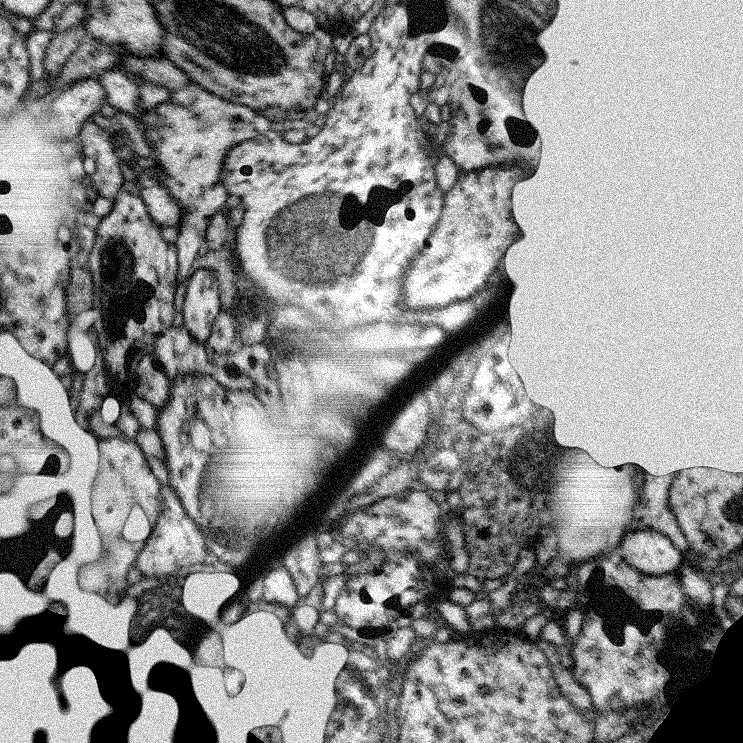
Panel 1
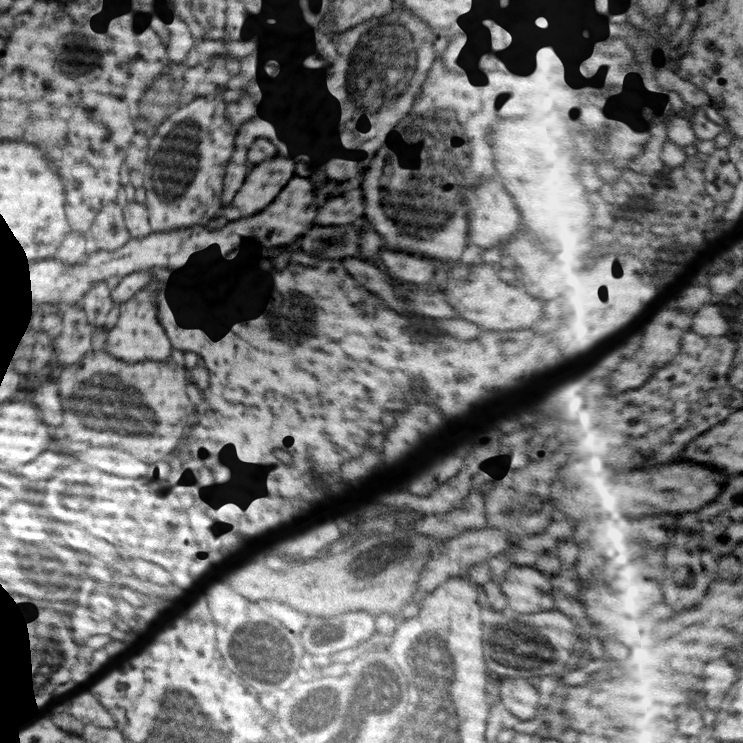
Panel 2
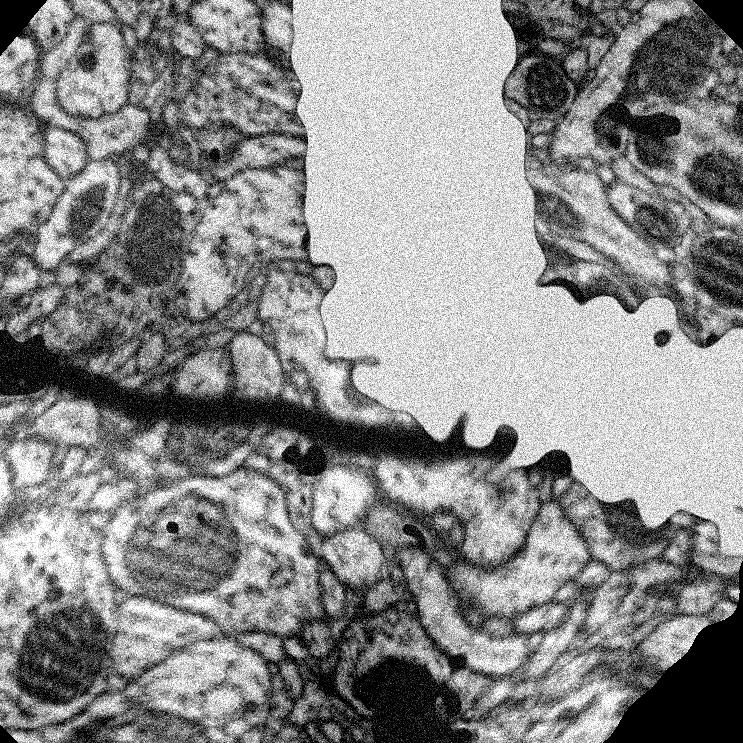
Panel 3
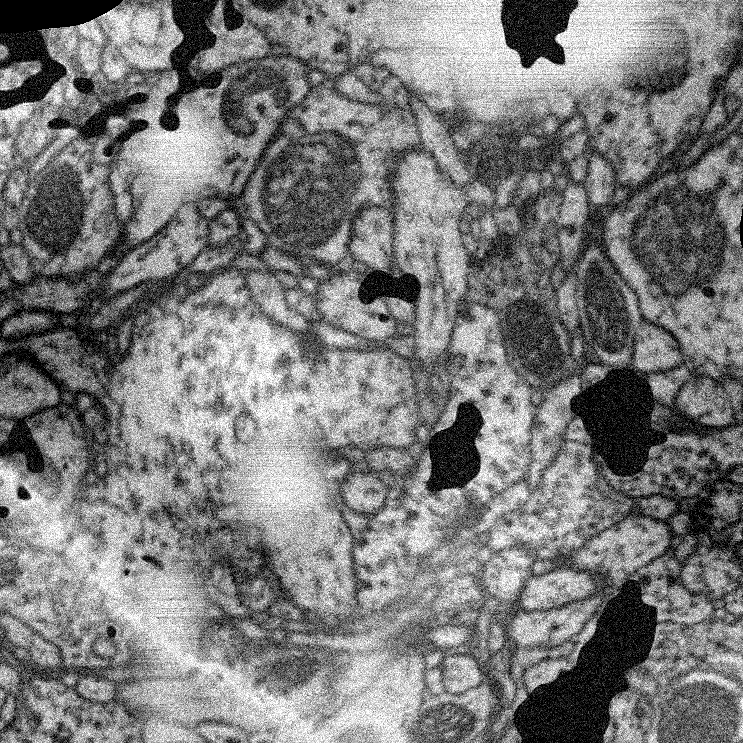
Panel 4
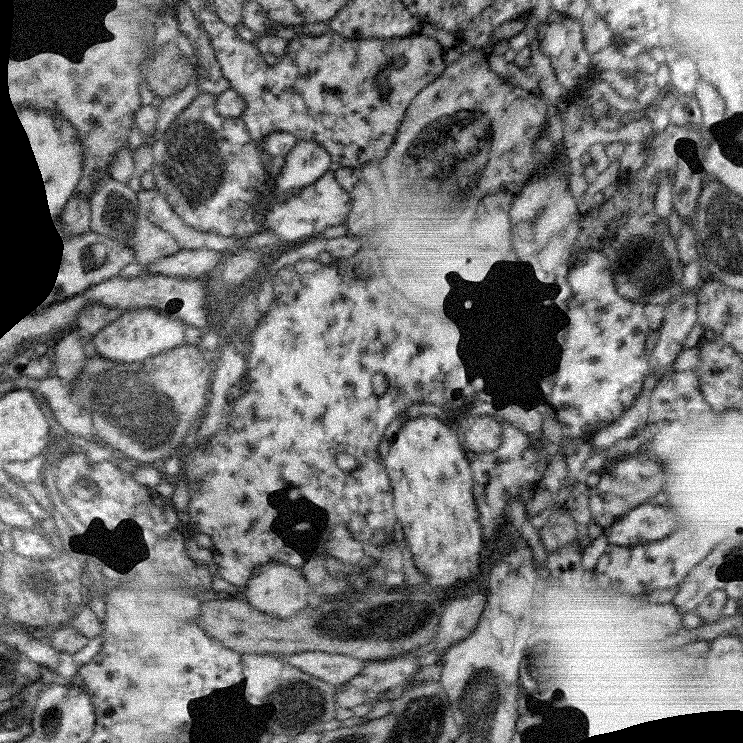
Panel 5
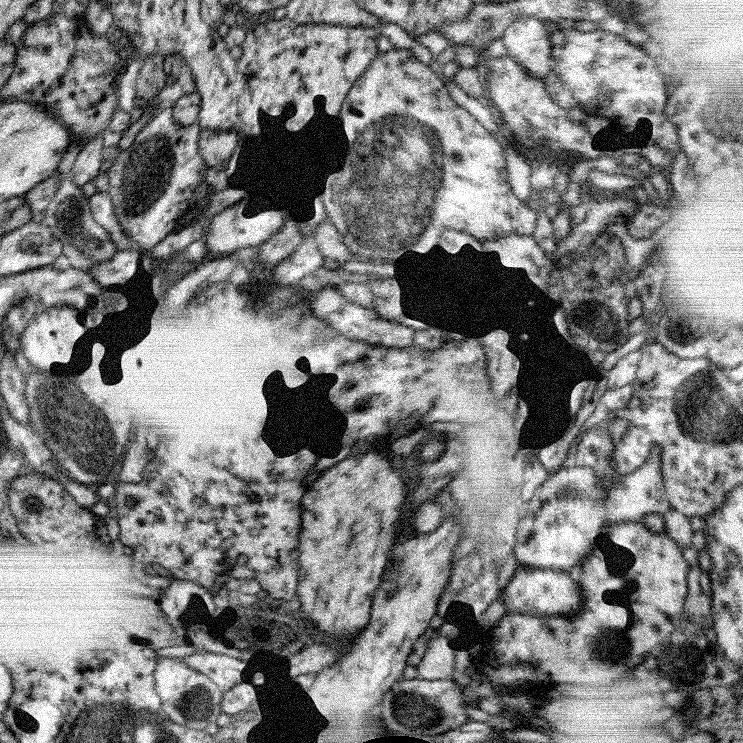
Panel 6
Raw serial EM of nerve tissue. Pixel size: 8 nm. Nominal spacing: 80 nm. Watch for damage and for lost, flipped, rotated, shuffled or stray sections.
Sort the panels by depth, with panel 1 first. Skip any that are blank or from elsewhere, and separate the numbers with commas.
1, 3, 2, 4, 5, 6

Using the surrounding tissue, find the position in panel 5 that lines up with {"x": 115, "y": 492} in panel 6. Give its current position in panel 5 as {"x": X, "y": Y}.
{"x": 177, "y": 471}

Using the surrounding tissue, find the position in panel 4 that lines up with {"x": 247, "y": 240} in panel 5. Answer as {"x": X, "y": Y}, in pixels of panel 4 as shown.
{"x": 105, "y": 297}

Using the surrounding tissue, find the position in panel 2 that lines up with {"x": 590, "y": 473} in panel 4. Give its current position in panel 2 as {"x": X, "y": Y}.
{"x": 700, "y": 369}

